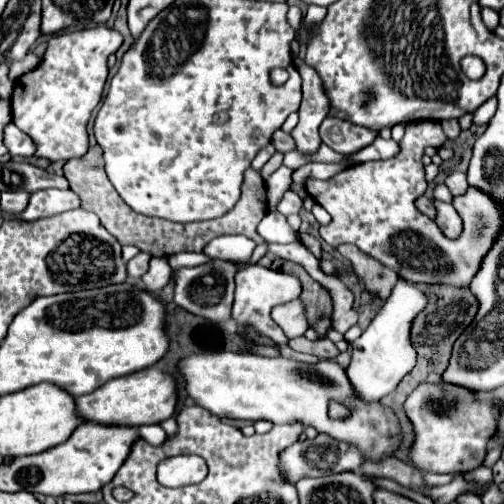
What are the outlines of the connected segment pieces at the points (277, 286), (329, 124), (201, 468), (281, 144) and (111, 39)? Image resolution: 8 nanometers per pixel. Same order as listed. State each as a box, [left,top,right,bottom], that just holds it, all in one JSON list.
[[232,264,302,346],[320,116,376,154],[157,456,208,486],[272,130,296,152],[10,24,122,162]]

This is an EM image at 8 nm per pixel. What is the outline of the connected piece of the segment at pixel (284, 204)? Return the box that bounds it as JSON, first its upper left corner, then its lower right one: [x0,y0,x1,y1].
[278,190,302,216]

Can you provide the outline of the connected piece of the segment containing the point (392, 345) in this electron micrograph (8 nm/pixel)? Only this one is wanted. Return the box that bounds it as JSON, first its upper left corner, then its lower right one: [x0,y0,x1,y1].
[346,278,428,402]

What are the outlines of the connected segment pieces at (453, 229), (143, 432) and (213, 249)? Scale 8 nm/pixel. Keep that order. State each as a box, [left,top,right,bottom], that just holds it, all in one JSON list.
[[434,200,462,238],[138,424,166,446],[204,236,256,264]]

